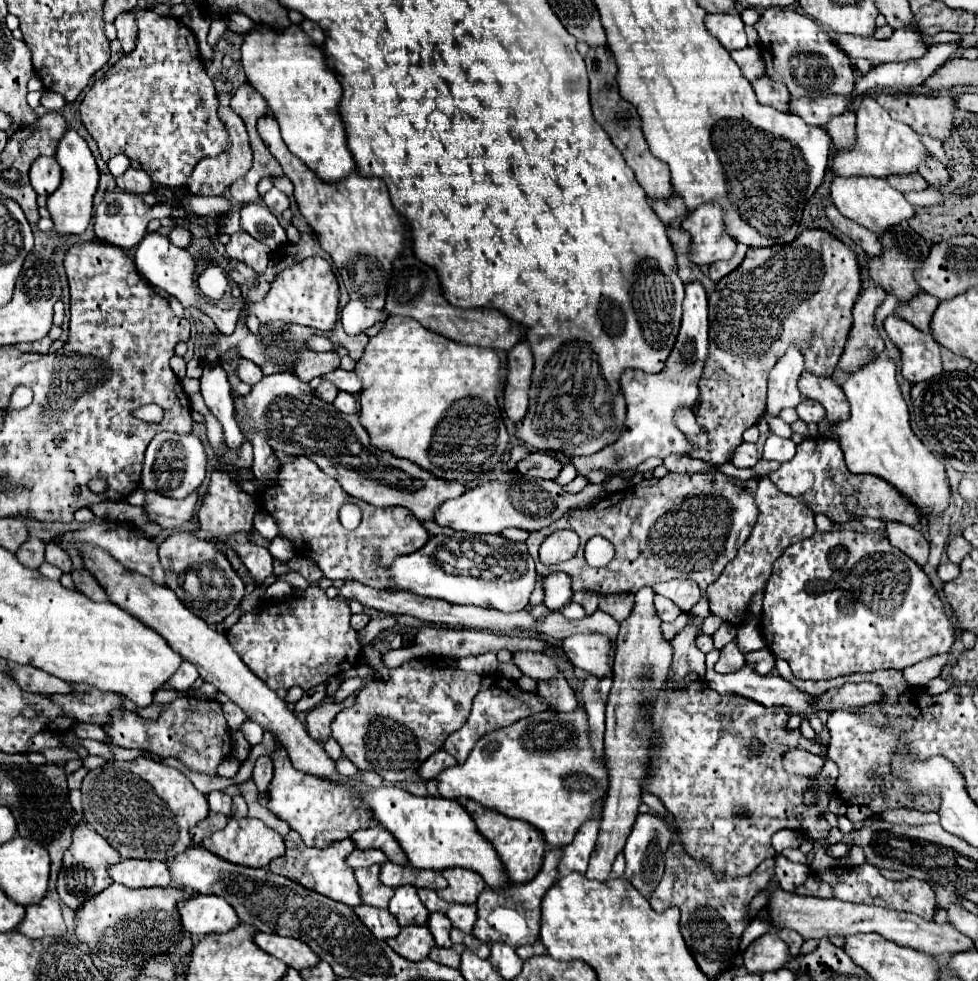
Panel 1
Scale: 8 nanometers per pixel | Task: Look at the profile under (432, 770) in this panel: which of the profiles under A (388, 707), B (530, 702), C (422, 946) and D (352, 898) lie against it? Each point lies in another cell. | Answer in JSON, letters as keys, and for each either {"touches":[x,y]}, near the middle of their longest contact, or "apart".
{"A":{"touches":[425,760]},"B":{"touches":[449,754]},"C":"apart","D":"apart"}

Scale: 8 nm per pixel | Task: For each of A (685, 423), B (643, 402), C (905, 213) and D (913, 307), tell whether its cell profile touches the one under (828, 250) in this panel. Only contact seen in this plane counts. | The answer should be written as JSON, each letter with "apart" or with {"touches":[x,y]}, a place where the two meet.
{"A":{"touches":[698,424]},"B":{"touches":[707,354]},"C":"apart","D":"apart"}

